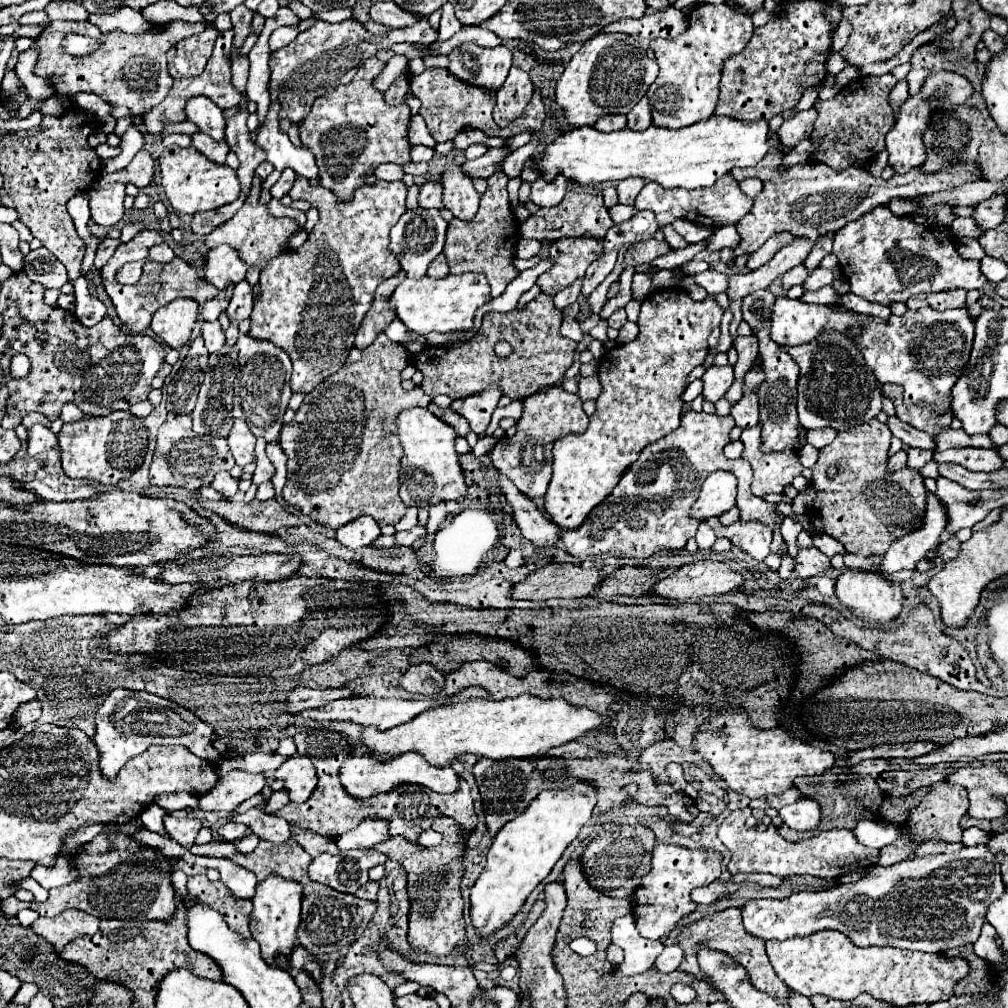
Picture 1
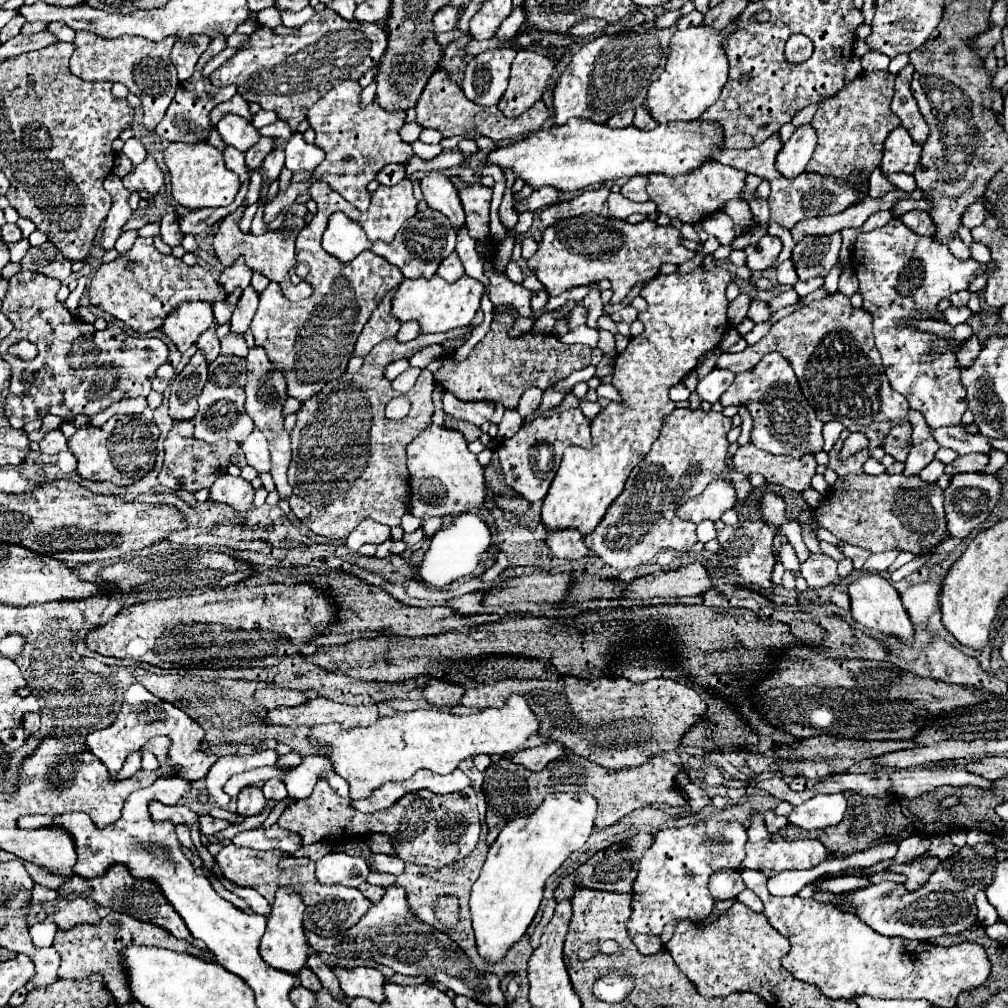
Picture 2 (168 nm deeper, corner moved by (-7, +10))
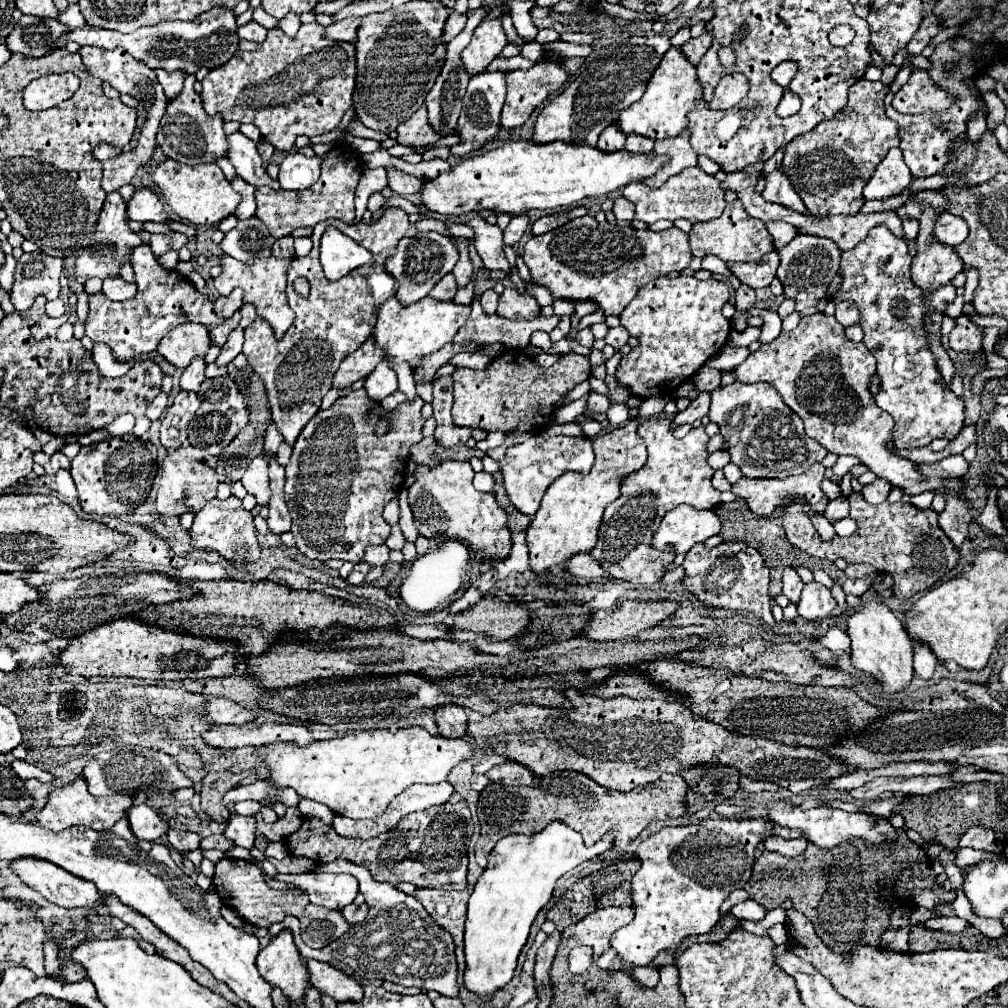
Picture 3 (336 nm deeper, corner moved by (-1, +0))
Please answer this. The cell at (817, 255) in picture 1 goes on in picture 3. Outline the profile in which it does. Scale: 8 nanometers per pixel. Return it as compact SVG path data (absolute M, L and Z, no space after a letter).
M801 234L795 236L785 248L779 250L779 268L777 268L777 278L783 284L783 294L785 298L795 300L795 310L803 312L805 308L817 306L817 302L825 296L831 280L839 272L839 260L841 260L841 250L835 246L835 242L819 236L809 236Z

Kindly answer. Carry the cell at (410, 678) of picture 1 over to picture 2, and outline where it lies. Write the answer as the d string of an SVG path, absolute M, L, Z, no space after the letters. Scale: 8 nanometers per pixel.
M427 680L423 686L423 696L429 704L441 708L441 706L455 706L459 704L459 698L463 696L463 686L453 686L453 682L441 682L441 680Z

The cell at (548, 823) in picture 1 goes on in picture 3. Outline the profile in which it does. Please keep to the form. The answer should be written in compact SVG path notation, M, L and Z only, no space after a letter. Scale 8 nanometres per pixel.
M551 822L543 832L533 834L533 836L523 836L523 834L513 834L507 838L501 838L491 856L489 856L489 866L481 874L481 878L475 884L475 890L469 900L469 910L467 910L467 922L465 922L465 972L463 972L463 984L469 992L475 992L481 996L485 1002L495 996L499 988L503 988L515 974L517 966L517 956L523 950L529 928L539 914L543 906L553 896L555 882L581 862L595 858L597 850L595 846L585 846L583 838L579 832L573 828L567 828L563 822Z

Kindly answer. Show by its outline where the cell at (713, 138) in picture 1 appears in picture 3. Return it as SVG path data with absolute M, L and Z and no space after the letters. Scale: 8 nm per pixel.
M505 142L493 150L465 158L433 180L425 180L421 188L421 206L443 216L461 216L481 210L517 216L533 208L551 210L557 206L573 206L589 196L605 196L633 180L653 176L665 162L667 156L655 156L653 152L631 154L619 150L605 154L587 144Z

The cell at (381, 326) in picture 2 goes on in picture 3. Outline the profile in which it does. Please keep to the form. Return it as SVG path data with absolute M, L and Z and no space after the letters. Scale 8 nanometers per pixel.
M369 338L357 352L351 352L339 366L333 376L333 388L349 388L353 382L369 376L375 366L383 360L383 350L375 348L375 342Z

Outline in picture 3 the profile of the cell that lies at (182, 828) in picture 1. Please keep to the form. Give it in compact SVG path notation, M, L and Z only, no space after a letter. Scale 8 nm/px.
M147 804L131 806L125 814L127 814L127 822L131 824L133 836L139 840L153 842L153 840L165 836L165 832L167 832L167 822L155 810L151 810Z

